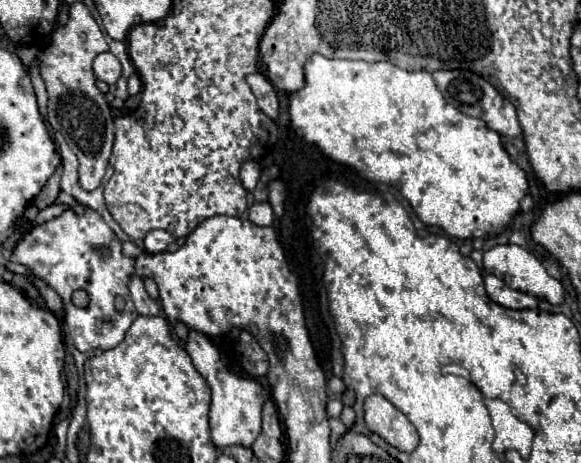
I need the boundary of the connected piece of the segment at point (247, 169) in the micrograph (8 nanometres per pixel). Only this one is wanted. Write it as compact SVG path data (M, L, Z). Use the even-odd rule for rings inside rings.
M245 160L241 164L241 182L249 192L253 192L253 188L257 186L259 176L261 176L261 164L257 160Z

